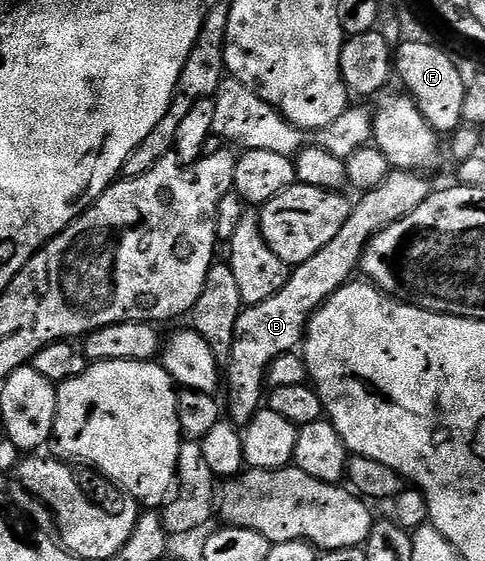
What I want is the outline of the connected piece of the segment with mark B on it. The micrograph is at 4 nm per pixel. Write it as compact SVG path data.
M390 171L389 177L382 184L375 186L375 190L364 193L360 197L361 201L358 204L356 201L350 207L347 222L343 222L339 234L335 234L335 238L331 238L331 242L327 242L327 246L323 246L323 250L319 250L319 254L311 254L311 258L307 258L307 262L296 265L290 271L289 281L283 286L283 290L279 290L279 294L271 294L271 298L267 298L267 302L242 307L239 322L235 322L235 342L231 346L231 354L227 361L227 384L229 380L227 416L232 423L238 426L247 425L251 422L251 418L255 418L255 414L261 411L263 401L267 396L267 377L271 362L275 362L275 358L288 352L297 352L302 347L305 330L309 327L309 319L325 305L326 300L330 300L343 285L354 279L353 271L356 273L360 269L361 256L371 242L371 238L375 238L375 234L379 234L387 226L391 226L391 222L399 222L399 218L411 214L411 210L415 210L415 206L423 206L423 202L431 191L431 185L421 176L424 175L420 171Z

